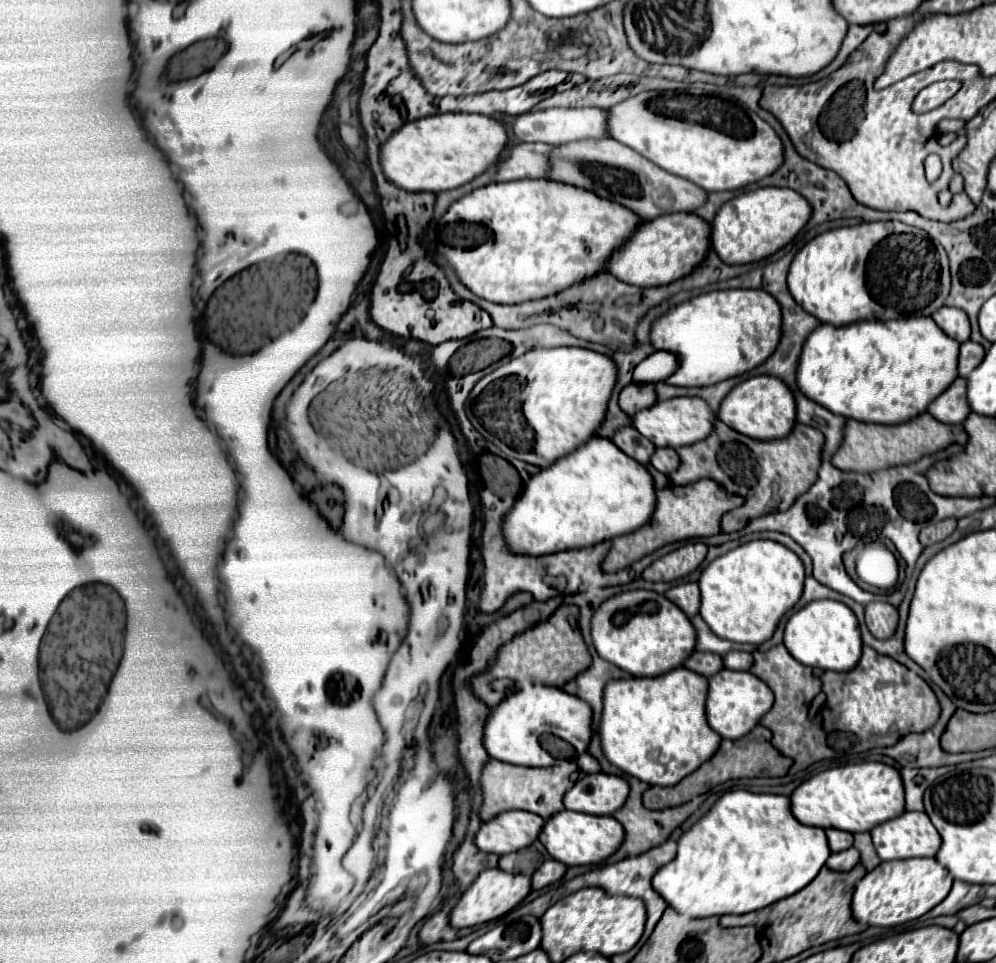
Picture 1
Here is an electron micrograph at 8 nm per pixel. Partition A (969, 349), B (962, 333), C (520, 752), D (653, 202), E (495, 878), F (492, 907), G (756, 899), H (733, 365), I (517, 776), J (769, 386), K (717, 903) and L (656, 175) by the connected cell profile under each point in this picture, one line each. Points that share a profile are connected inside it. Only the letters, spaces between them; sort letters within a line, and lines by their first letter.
A
B
C
D L
E F
G K
H
I
J

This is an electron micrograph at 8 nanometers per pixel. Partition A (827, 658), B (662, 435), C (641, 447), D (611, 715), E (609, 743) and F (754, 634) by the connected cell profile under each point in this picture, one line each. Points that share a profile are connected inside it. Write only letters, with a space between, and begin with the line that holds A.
A
B
C
D E
F

